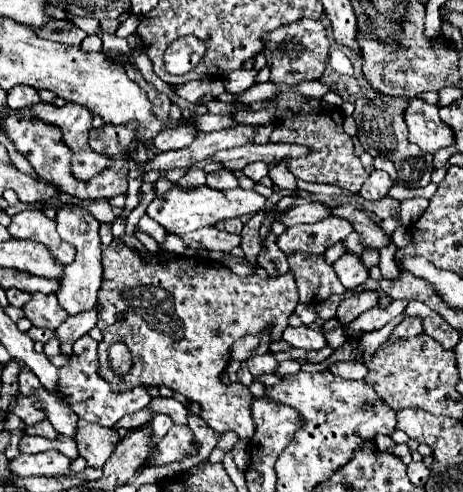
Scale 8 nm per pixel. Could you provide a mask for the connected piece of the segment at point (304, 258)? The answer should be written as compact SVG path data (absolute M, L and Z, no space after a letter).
M290 254L290 272L296 276L300 302L316 306L334 294L346 294L348 290L336 278L334 268L324 262L324 254Z

